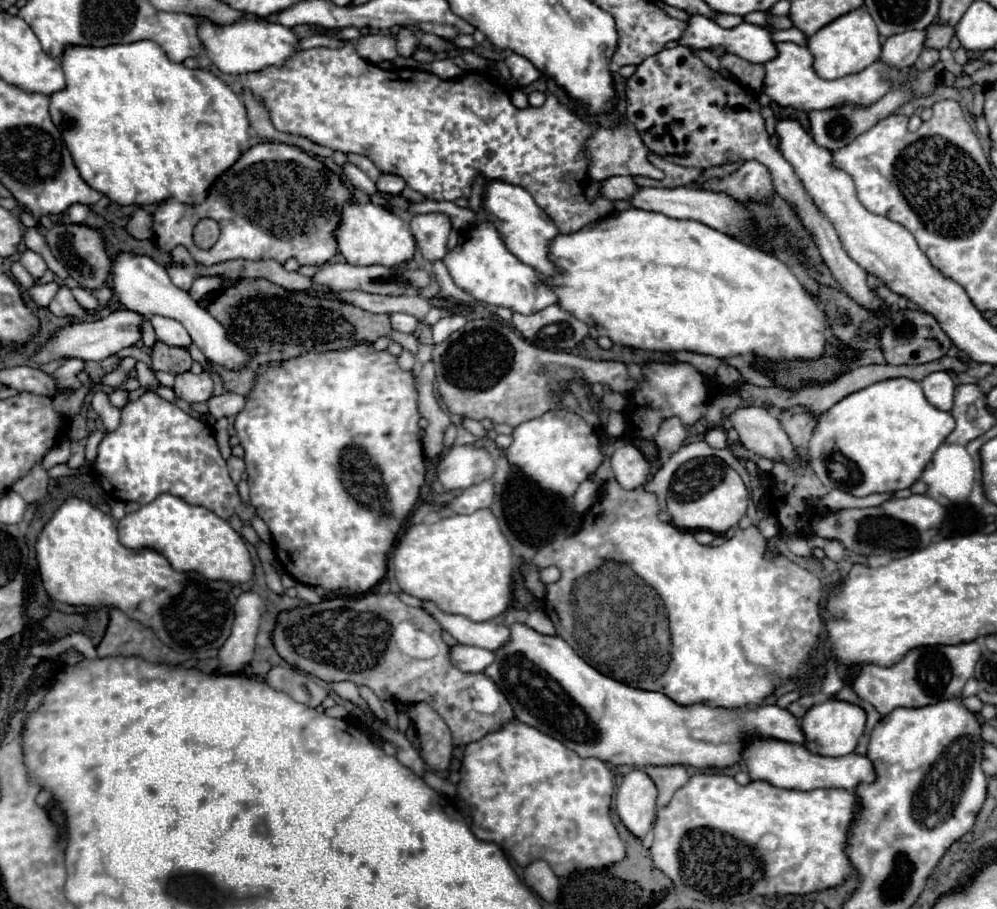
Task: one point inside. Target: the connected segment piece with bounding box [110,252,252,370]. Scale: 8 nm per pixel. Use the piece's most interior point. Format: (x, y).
(143, 286)

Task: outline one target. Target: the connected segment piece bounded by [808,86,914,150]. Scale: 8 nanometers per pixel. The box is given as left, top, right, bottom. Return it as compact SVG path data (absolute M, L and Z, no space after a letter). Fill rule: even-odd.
M894 86L882 100L870 104L870 106L840 106L840 108L830 108L830 110L814 110L808 112L810 118L810 134L814 138L814 142L822 148L828 150L838 150L846 144L850 144L856 136L864 134L866 130L870 130L876 122L880 122L882 118L890 116L896 108L900 108L904 102L912 100L914 96L910 94L910 90L902 88L902 86Z

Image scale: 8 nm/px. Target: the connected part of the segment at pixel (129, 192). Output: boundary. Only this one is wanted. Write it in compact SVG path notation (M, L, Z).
M140 40L140 42L130 42L130 44L112 44L112 46L104 46L104 48L96 48L96 46L68 46L64 50L64 54L60 56L60 64L66 76L66 88L60 92L50 94L50 116L54 126L60 130L62 140L66 144L66 148L70 148L74 166L78 168L82 180L86 180L86 184L90 184L94 190L106 194L112 202L116 204L136 204L136 206L144 206L144 204L154 204L154 202L162 202L170 196L178 198L180 202L186 204L194 204L206 198L206 192L210 188L210 184L222 174L226 172L234 160L238 160L242 156L242 152L246 152L250 148L250 136L248 136L248 118L246 118L246 108L242 104L242 100L238 98L238 94L234 94L230 90L230 86L226 86L218 76L214 76L210 70L190 70L184 64L172 62L168 60L168 56L162 52L162 48L158 44L154 44L152 40Z

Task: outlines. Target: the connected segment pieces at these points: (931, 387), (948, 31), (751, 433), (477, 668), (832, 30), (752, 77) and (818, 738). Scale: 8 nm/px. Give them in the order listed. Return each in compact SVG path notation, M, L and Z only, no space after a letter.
M934 372L930 376L926 376L922 382L920 382L922 390L924 390L924 396L940 410L950 410L952 408L952 400L954 400L954 390L956 390L956 384L952 382L950 374L948 372Z
M930 24L926 28L926 46L934 48L934 50L942 50L950 44L954 36L954 28L952 26L940 26L940 24Z
M740 406L728 414L740 442L760 458L794 462L794 446L772 412L760 406Z
M454 644L450 646L450 660L462 672L482 672L494 662L494 652L486 652L484 648L466 644Z
M860 6L848 14L842 14L834 22L820 28L814 36L810 36L808 50L814 54L814 70L818 72L818 76L826 80L834 80L834 78L860 72L866 66L870 66L874 60L878 60L880 58L880 36L878 36L872 16L866 12L864 6Z
M722 54L720 56L720 66L728 72L732 72L746 88L750 88L754 94L762 92L764 86L764 66L762 64L752 64L736 54Z
M828 698L822 704L812 706L804 718L800 720L800 728L804 734L804 746L820 756L846 756L852 754L858 738L864 732L864 724L866 724L866 714L860 706L848 704L848 702L840 702L834 698Z

